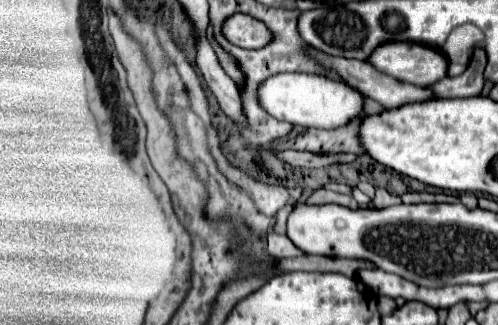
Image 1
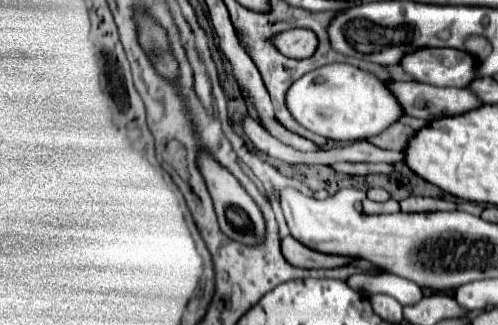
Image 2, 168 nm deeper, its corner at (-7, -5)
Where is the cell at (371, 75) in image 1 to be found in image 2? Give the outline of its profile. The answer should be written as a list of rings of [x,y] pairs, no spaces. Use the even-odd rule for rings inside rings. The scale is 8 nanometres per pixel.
[[[387,81],[389,91],[405,115],[433,121],[445,115],[461,115],[481,105],[469,89],[433,87],[417,81]]]

